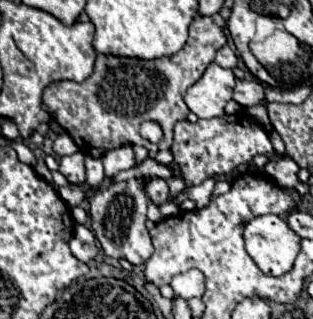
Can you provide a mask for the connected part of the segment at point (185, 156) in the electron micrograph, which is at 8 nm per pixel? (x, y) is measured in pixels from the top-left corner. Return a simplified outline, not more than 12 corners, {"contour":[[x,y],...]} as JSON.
{"contour":[[246,113],[178,121],[170,149],[188,187],[254,155],[276,157]]}

